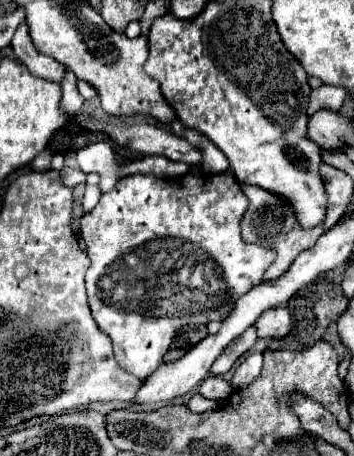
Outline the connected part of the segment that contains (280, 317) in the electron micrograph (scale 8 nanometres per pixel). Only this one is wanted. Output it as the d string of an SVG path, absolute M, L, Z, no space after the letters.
M278 306L262 312L262 316L256 322L256 328L258 328L258 338L284 338L292 328L292 318L288 308Z

